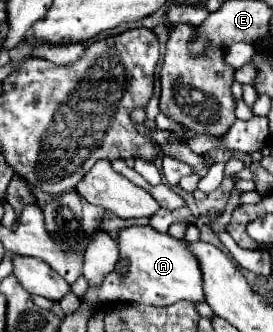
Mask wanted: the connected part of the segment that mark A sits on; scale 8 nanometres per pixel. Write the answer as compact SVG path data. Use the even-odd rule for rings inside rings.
M124 227L116 233L116 243L120 251L118 263L128 261L128 273L112 271L108 273L100 285L90 287L86 291L86 301L90 305L96 303L112 303L112 301L130 301L130 303L146 303L146 305L172 305L176 301L204 301L200 267L192 253L188 253L184 241L176 241L170 235L158 233L152 227Z

